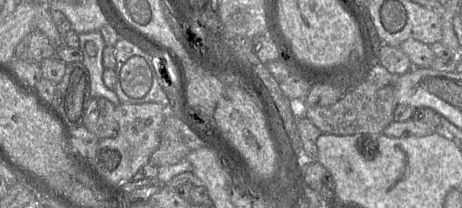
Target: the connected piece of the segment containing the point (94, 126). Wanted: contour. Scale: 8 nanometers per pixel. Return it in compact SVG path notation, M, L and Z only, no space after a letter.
M92 98L84 115L83 126L99 139L115 136L118 131L115 108L116 105L106 98Z

